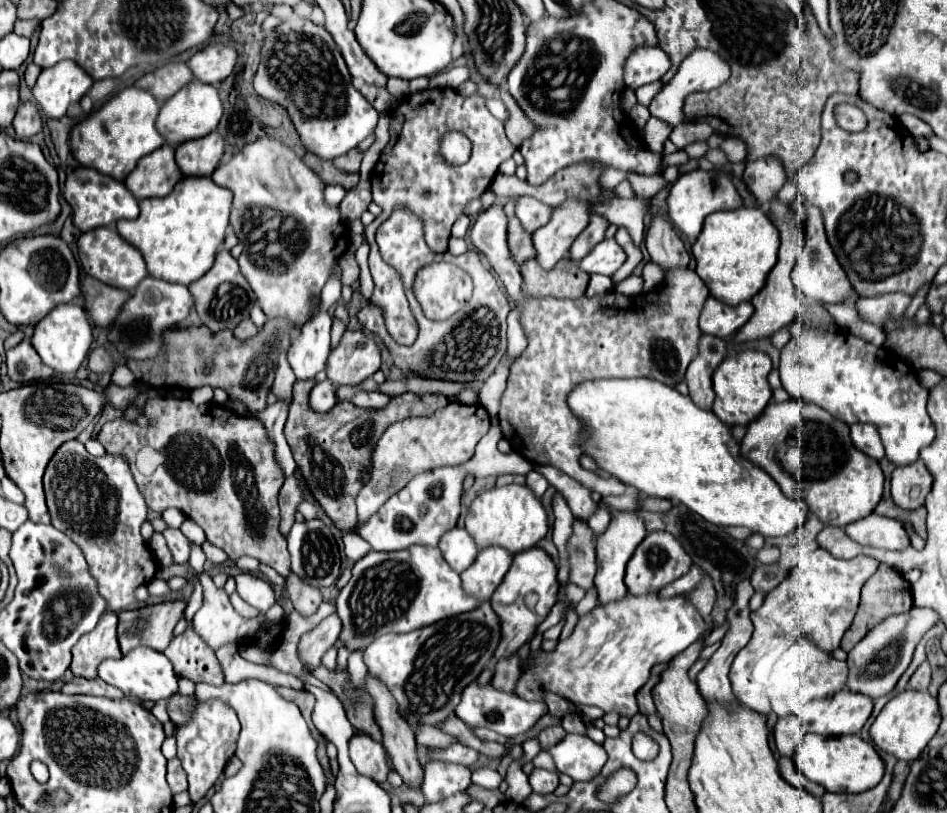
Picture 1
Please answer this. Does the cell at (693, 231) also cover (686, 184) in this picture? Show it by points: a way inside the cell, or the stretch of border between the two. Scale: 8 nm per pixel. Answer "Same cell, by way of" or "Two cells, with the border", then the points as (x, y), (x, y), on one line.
Same cell, by way of (682, 194)

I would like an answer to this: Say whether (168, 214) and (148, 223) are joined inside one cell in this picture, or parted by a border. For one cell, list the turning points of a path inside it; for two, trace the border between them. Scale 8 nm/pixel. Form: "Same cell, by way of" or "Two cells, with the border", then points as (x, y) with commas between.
Same cell, by way of (159, 221)

